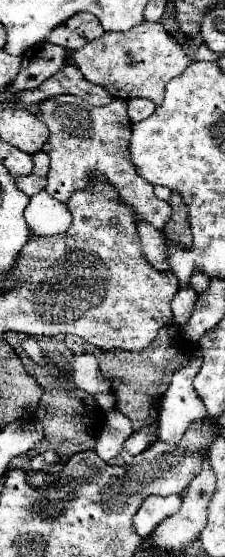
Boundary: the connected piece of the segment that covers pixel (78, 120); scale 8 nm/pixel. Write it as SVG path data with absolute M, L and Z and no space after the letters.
M62 94L52 96L38 104L38 118L48 126L48 156L50 156L50 172L46 192L60 202L68 202L64 196L72 196L76 190L90 186L90 174L98 172L108 178L108 182L118 190L122 202L132 206L138 212L140 220L150 222L154 228L162 230L170 220L170 206L164 200L158 200L152 192L152 184L140 178L134 172L130 162L130 120L126 112L126 102L114 98L108 106L96 108L86 100Z

